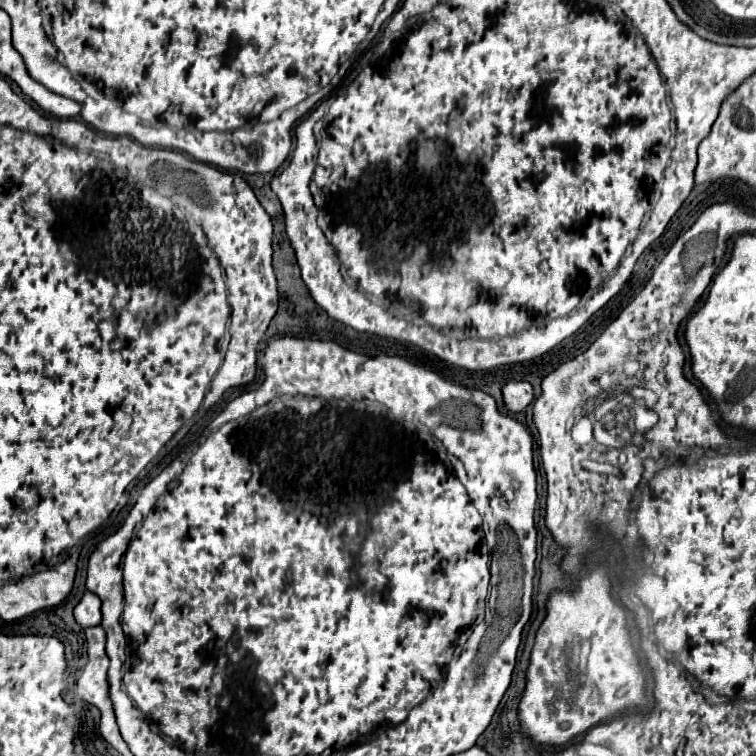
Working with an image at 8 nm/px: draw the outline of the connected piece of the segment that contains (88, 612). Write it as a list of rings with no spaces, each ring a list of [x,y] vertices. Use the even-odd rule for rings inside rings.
[[[84,592],[82,600],[78,602],[78,606],[74,608],[74,616],[76,622],[82,628],[90,628],[90,626],[98,626],[102,622],[102,614],[100,614],[100,598],[92,592]]]

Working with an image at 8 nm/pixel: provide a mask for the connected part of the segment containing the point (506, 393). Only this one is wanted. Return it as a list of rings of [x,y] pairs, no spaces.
[[[508,382],[502,388],[504,406],[510,412],[522,412],[532,402],[532,398],[534,398],[534,392],[528,382]]]

